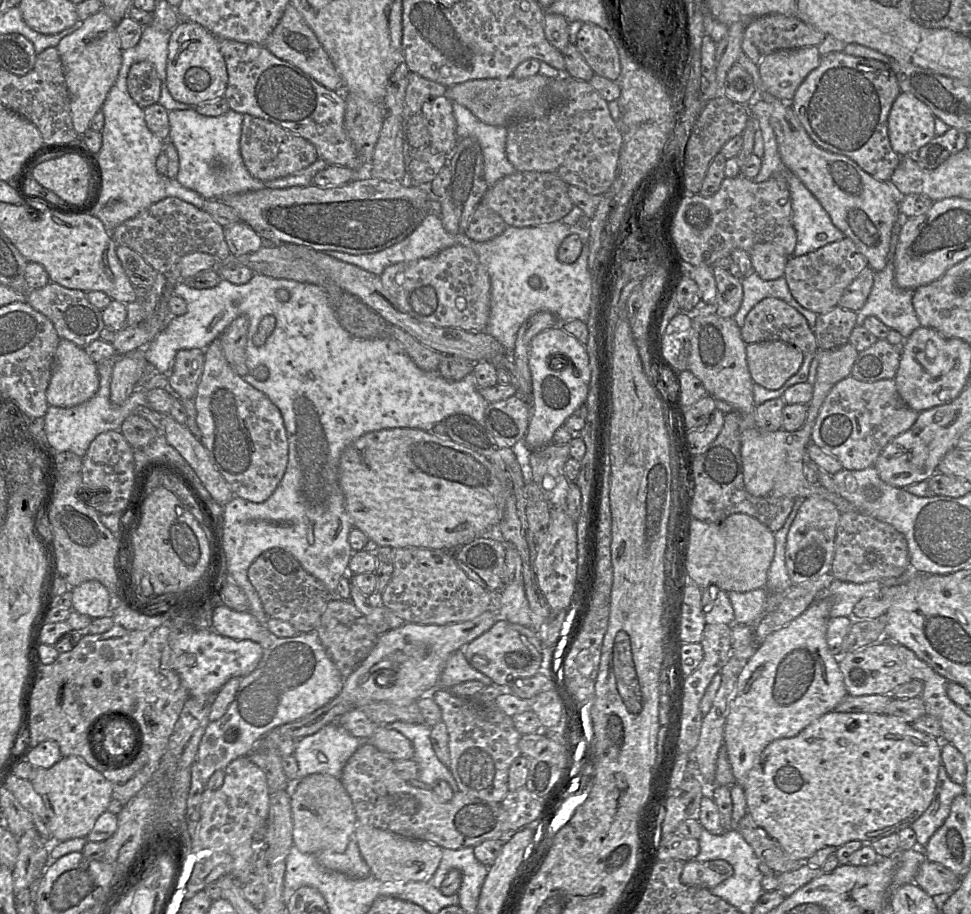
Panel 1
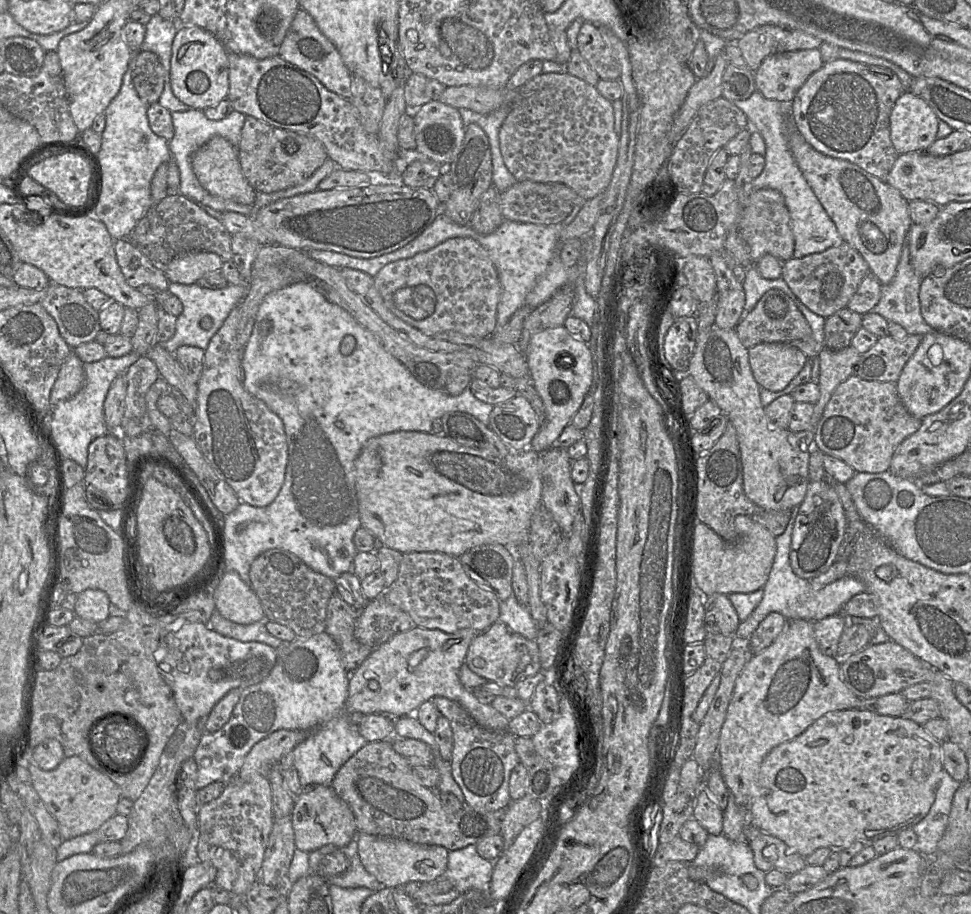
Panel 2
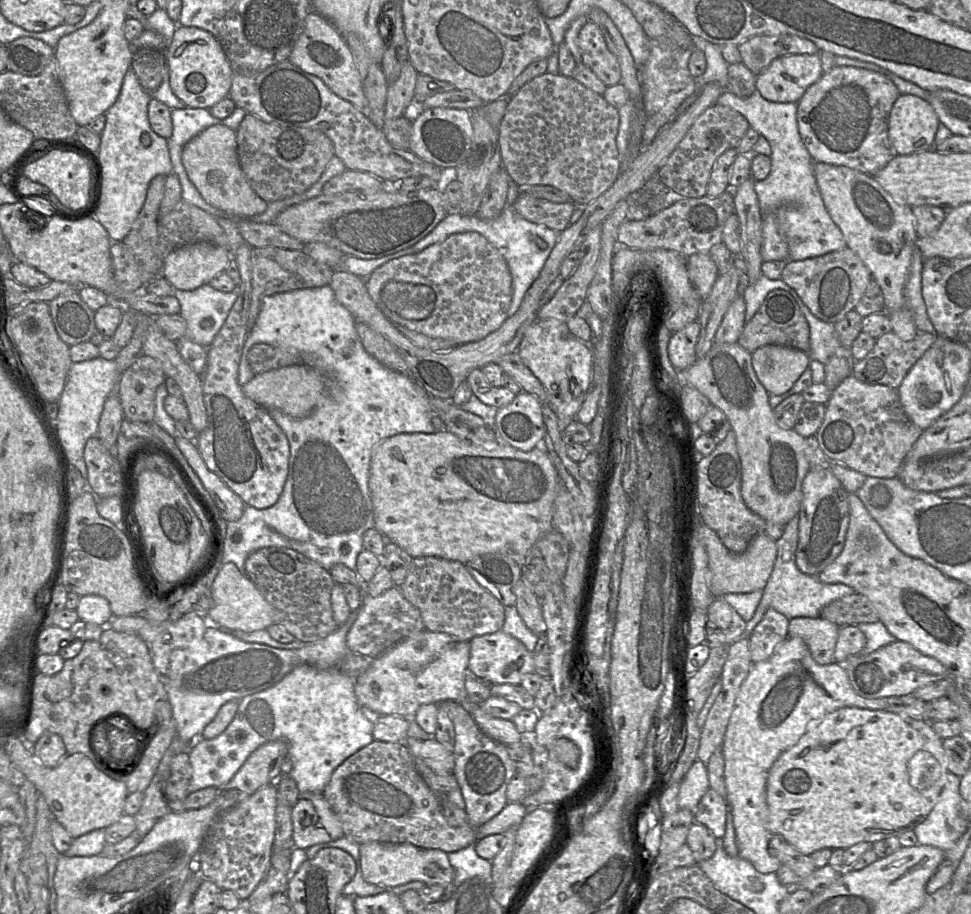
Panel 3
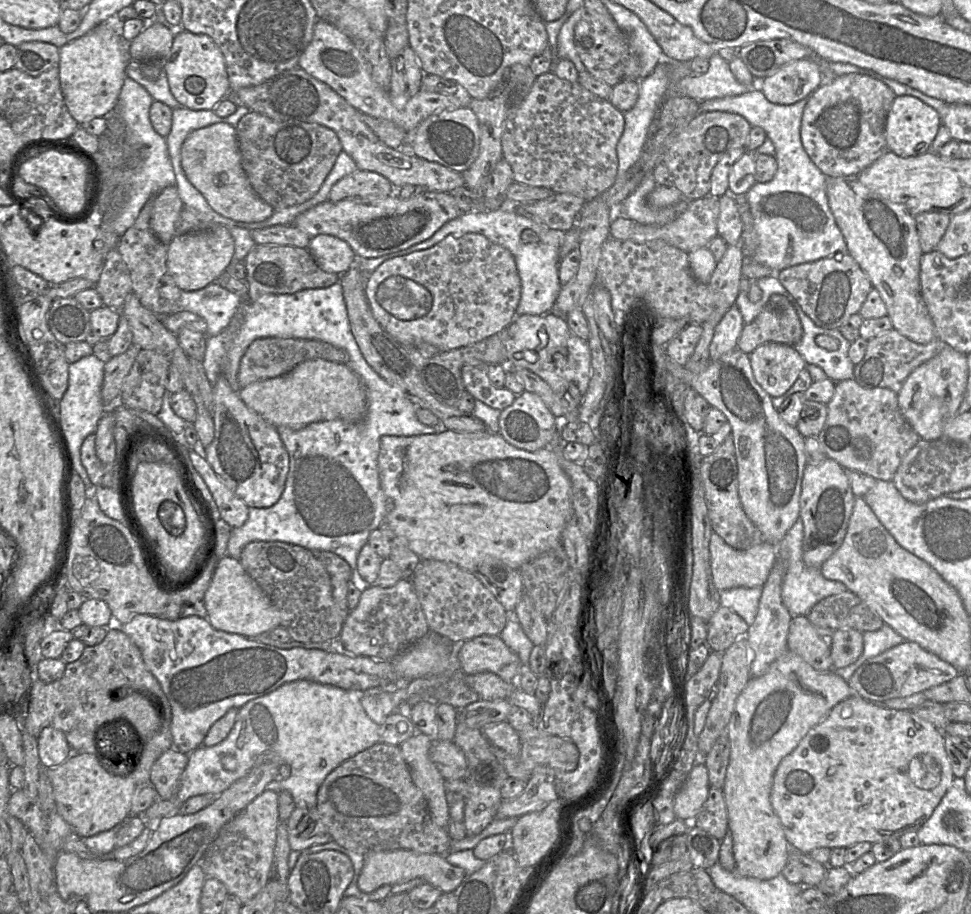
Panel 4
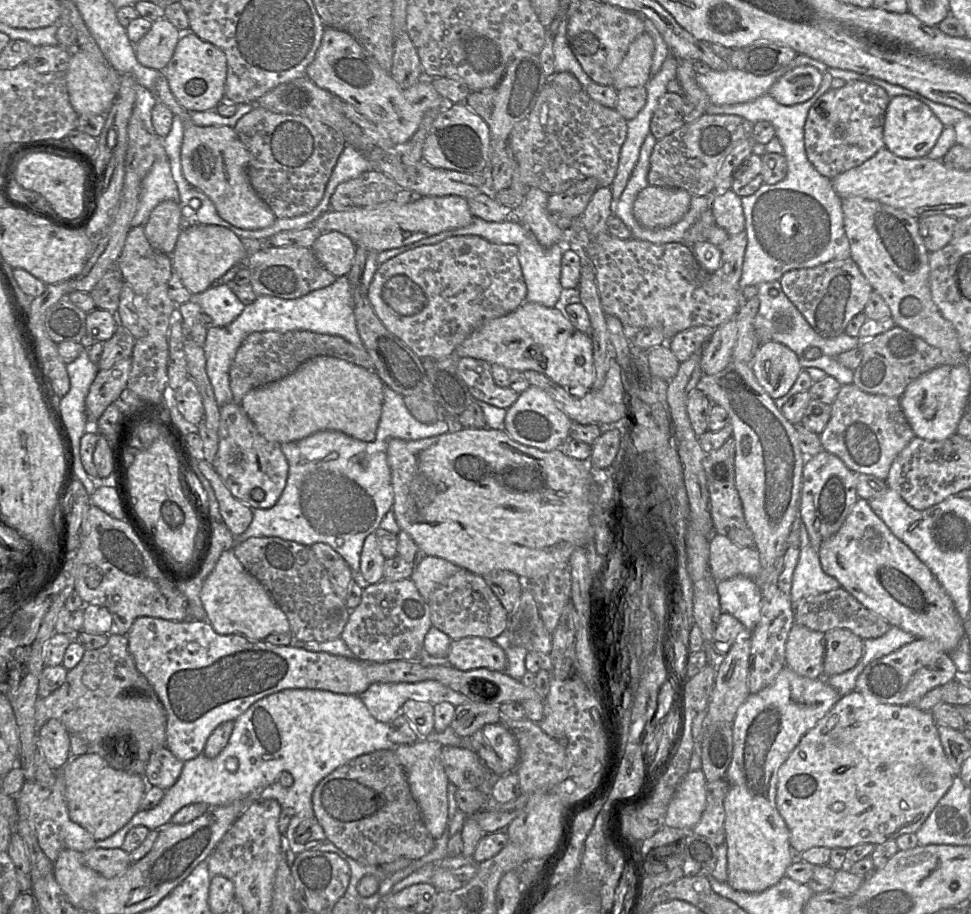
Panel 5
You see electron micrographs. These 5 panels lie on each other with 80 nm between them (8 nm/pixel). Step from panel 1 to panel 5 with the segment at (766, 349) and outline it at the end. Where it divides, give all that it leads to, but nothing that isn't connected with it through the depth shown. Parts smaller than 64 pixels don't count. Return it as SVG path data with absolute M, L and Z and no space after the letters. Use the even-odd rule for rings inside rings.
M772 340L759 346L750 365L756 380L773 400L787 394L802 370L796 353Z

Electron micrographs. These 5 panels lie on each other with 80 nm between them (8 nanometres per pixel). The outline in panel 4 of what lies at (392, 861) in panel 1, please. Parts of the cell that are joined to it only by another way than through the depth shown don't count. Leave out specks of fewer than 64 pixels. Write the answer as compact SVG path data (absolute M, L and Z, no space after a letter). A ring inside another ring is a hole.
M412 850L370 851L364 855L364 865L358 878L358 888L365 893L371 893L382 885L401 884L415 878L422 878L443 893L454 891L467 877L465 870L447 862L442 854L422 854Z

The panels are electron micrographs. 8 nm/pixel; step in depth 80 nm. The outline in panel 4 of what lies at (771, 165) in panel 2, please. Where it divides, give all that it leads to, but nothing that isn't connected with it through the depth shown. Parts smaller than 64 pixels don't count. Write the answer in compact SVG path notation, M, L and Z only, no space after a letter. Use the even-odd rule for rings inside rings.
M754 89L738 96L699 102L700 112L702 113L721 111L744 117L751 127L762 128L774 145L775 158L778 165L774 178L768 183L756 182L745 194L745 198L749 203L754 228L758 237L758 246L753 260L760 265L770 268L775 274L788 267L814 262L835 255L848 254L844 237L829 207L826 193L827 177L812 162L802 145L800 128L807 101L808 98L805 98L791 105L773 104L768 101L762 91Z

